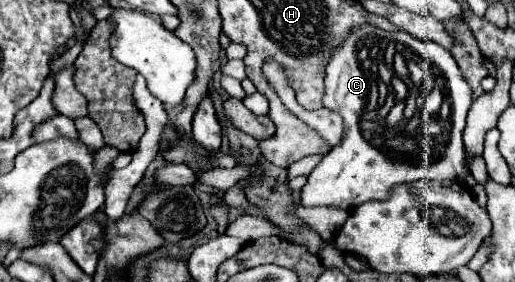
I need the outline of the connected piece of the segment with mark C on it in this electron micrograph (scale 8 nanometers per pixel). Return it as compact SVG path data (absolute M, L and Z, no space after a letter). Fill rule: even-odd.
M373 25L359 27L349 39L333 53L325 77L323 105L341 113L345 121L345 133L339 145L321 159L311 171L307 183L301 187L299 205L303 207L341 207L345 211L359 207L367 201L385 201L395 185L411 183L417 179L467 179L475 185L465 167L463 153L463 129L465 117L471 107L471 91L463 81L463 75L453 55L439 43L421 41L409 33L391 33ZM415 79L423 79L423 85L415 89Z

